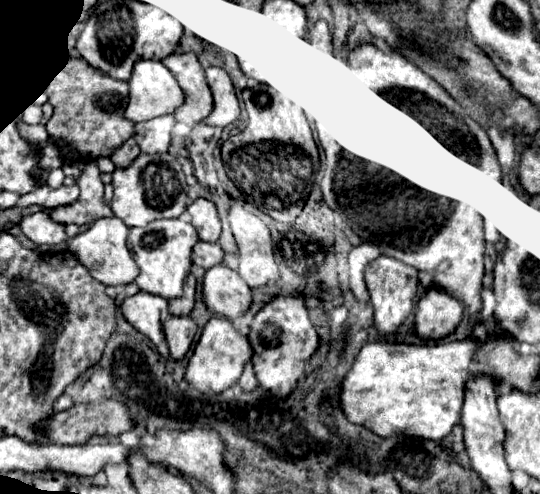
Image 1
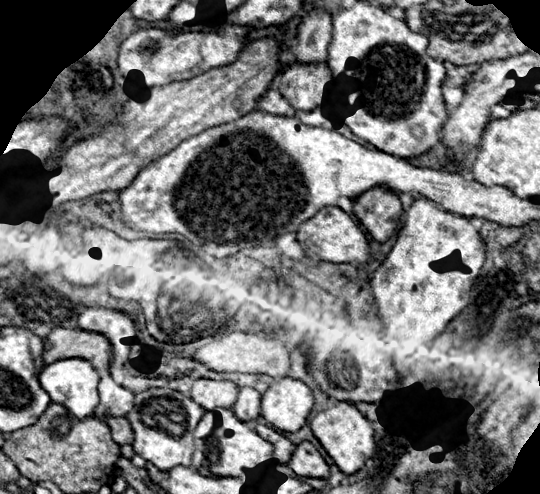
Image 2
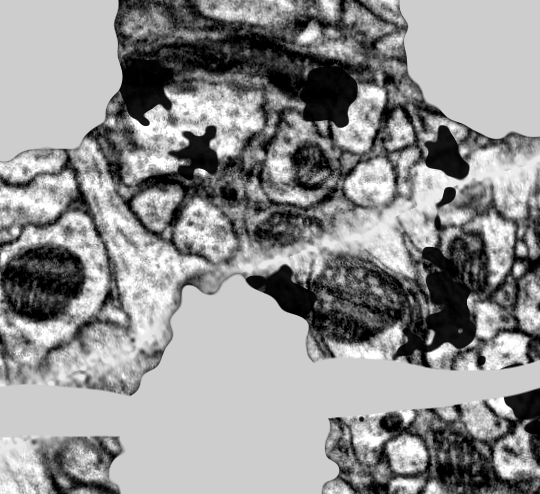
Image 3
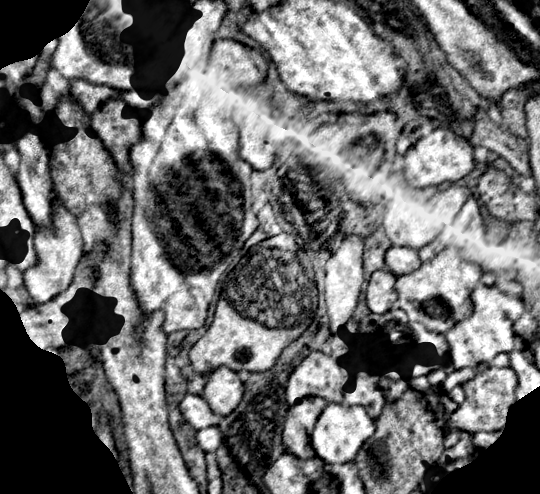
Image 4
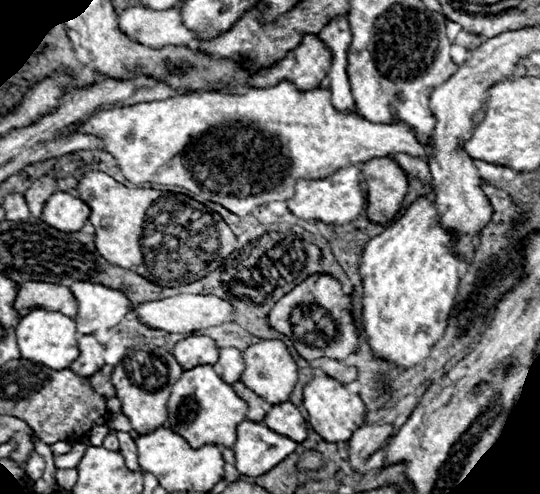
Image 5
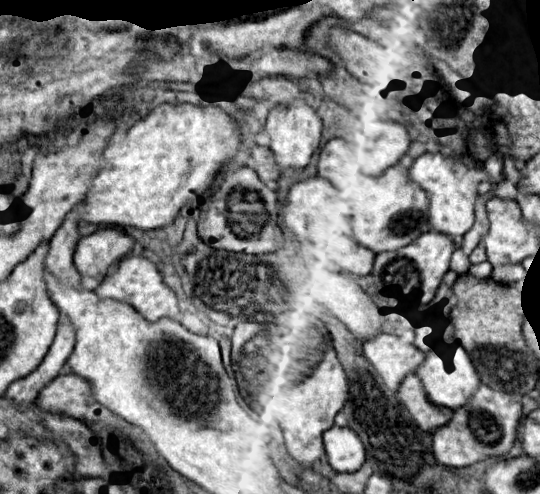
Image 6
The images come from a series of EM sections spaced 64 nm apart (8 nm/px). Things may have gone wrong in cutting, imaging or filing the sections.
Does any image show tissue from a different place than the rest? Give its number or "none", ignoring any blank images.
none

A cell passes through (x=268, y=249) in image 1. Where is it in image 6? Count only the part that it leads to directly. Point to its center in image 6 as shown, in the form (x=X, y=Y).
(x=352, y=303)

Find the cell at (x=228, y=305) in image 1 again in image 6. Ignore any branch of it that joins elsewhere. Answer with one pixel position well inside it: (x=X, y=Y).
(x=314, y=209)

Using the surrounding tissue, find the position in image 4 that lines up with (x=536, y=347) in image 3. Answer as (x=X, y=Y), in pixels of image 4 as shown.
(x=368, y=442)

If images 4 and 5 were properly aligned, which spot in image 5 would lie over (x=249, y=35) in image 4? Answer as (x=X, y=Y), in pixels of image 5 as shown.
(x=415, y=192)

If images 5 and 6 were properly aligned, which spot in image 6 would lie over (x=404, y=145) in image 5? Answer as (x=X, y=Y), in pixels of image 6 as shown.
(x=51, y=271)

